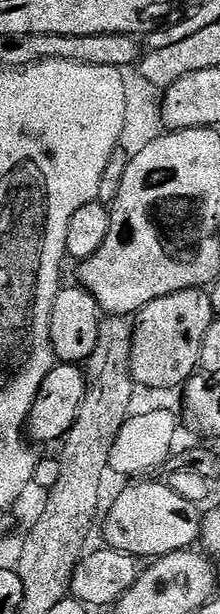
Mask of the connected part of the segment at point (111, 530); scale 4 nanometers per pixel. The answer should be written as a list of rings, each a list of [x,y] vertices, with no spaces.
[[[138,480],[135,486],[122,490],[106,514],[106,542],[111,550],[132,554],[139,560],[163,558],[172,552],[189,550],[199,541],[203,515],[193,502],[176,496],[165,481]]]

